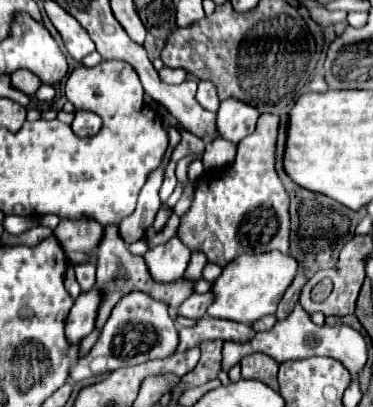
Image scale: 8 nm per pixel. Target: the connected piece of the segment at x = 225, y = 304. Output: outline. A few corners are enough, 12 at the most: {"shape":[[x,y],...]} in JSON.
{"shape":[[240,255],[212,283],[206,315],[252,325],[276,313],[296,261]]}

